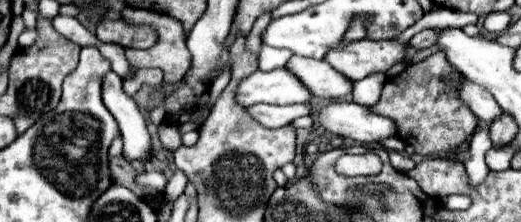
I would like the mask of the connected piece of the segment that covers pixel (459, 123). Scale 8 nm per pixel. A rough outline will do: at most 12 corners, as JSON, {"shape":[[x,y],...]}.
{"shape":[[436,52],[386,80],[370,110],[418,156],[446,156],[478,118]]}

